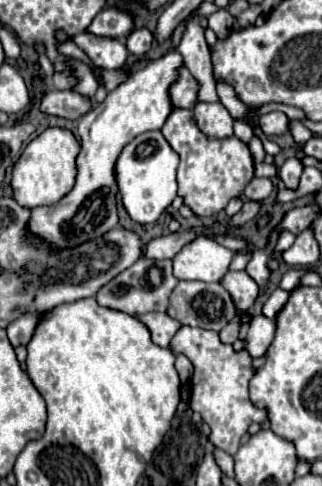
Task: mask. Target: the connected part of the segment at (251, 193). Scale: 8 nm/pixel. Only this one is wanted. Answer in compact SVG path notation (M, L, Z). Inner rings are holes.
M253 178L251 184L245 188L245 198L247 200L263 200L275 190L271 178Z

